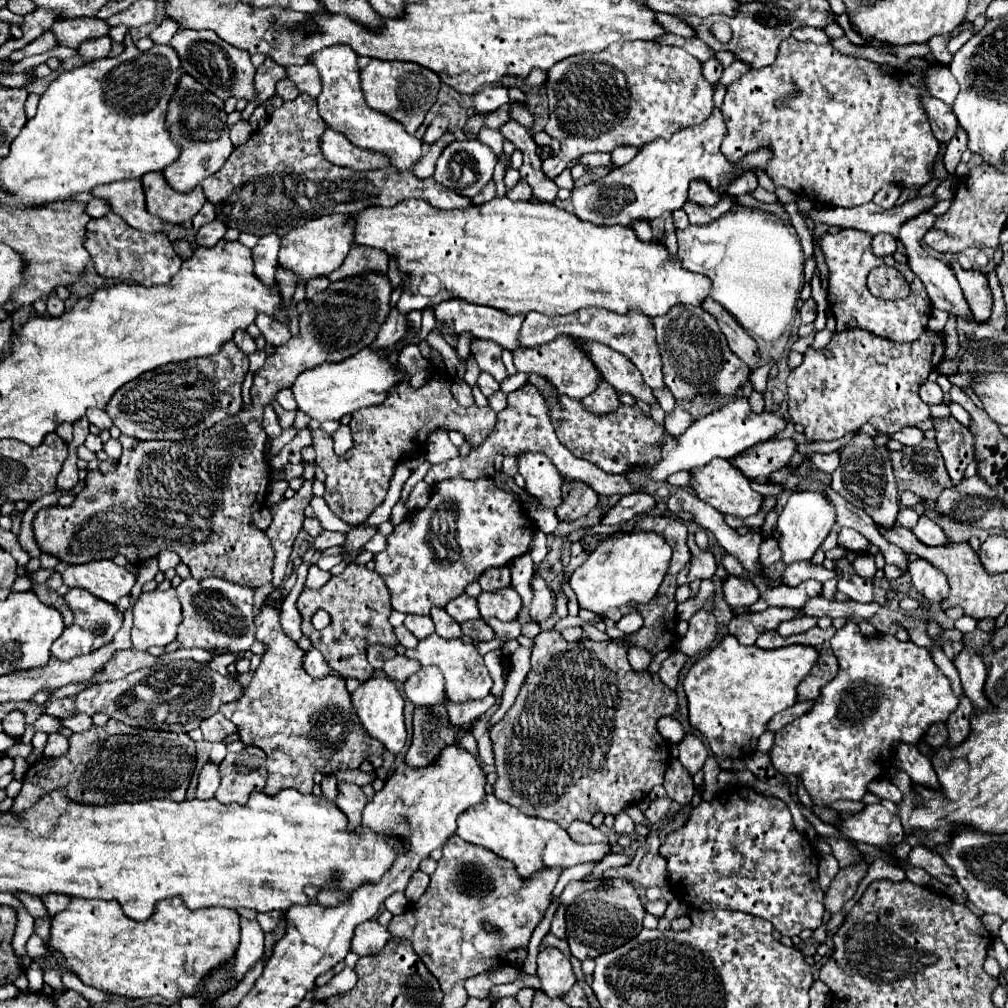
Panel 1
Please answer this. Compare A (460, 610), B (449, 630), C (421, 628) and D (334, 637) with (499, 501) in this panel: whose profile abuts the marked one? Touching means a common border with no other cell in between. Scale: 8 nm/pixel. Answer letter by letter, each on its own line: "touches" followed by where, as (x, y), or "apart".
A: touches (453, 599)
B: touches (436, 607)
C: touches (418, 614)
D: touches (386, 587)

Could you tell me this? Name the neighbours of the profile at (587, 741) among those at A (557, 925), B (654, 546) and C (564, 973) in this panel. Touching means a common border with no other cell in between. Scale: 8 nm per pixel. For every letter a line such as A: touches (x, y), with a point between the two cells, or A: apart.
A: apart
B: touches (668, 562)
C: apart

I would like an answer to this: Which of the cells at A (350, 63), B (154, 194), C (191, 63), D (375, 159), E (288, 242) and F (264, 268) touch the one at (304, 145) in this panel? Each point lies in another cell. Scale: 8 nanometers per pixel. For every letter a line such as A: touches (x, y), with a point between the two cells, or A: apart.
A: touches (320, 115)
B: touches (203, 192)
C: apart
D: touches (343, 165)
E: touches (316, 218)
F: touches (272, 233)

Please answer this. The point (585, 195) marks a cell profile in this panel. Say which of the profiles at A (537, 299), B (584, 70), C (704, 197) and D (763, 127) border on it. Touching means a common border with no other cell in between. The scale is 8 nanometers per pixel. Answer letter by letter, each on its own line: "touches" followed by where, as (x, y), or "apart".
A: touches (597, 223)
B: touches (677, 131)
C: touches (706, 183)
D: touches (746, 152)

